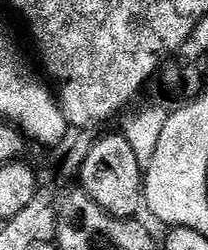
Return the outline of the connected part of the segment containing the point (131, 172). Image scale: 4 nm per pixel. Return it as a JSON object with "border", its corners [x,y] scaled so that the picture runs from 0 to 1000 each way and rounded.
{"border":[[[601,536],[510,540],[495,556],[452,556],[433,580],[423,628],[385,688],[389,760],[418,788],[462,804],[481,836],[500,836],[563,876],[639,876],[692,828],[692,672],[654,644],[654,608],[615,580]]]}

